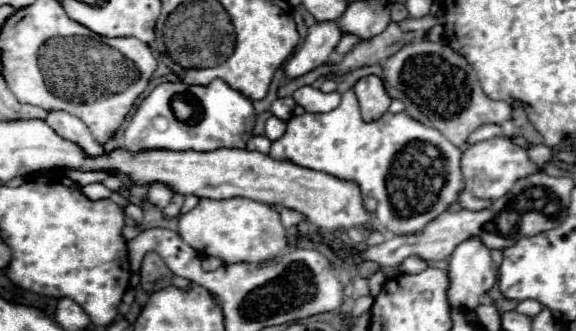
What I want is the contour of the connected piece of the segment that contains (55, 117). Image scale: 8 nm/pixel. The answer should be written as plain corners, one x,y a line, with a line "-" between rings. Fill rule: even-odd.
52,111
52,113
48,113
46,123
50,127
54,127
56,129
54,133
58,133
62,139
76,143
86,157
100,157
106,153
104,147
100,143
96,143
96,139
88,131
88,127
78,117
64,113
64,111

